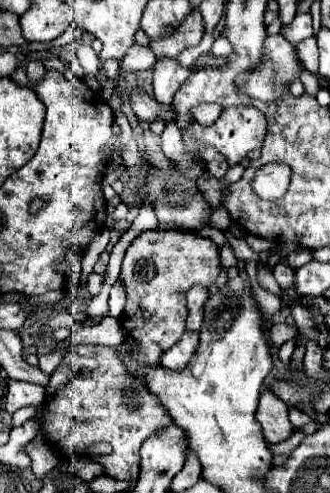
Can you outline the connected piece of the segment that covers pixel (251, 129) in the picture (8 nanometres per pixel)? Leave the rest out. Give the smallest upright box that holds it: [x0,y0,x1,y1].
[183,106,265,166]

